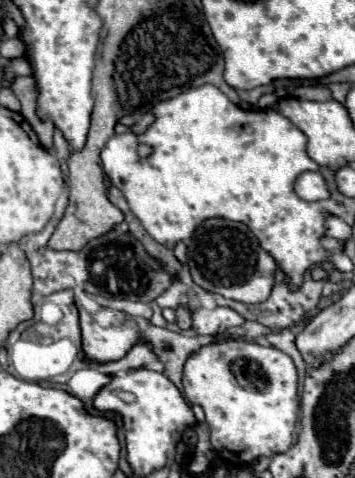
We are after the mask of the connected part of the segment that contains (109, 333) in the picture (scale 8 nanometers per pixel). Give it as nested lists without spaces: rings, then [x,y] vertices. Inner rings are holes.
[[[75,298],[77,310],[79,310],[79,324],[81,324],[81,346],[87,362],[113,362],[121,360],[131,344],[137,344],[139,340],[139,330],[135,324],[125,324],[125,326],[99,326],[95,318],[81,308],[79,300]]]

